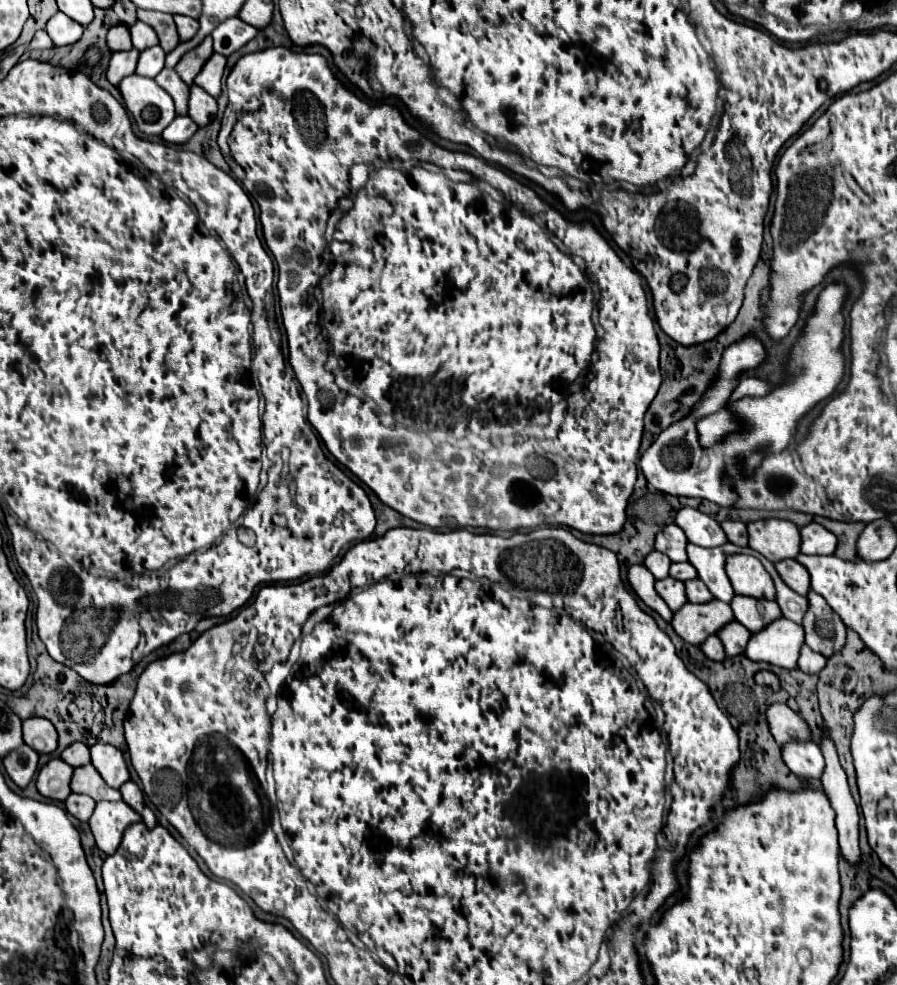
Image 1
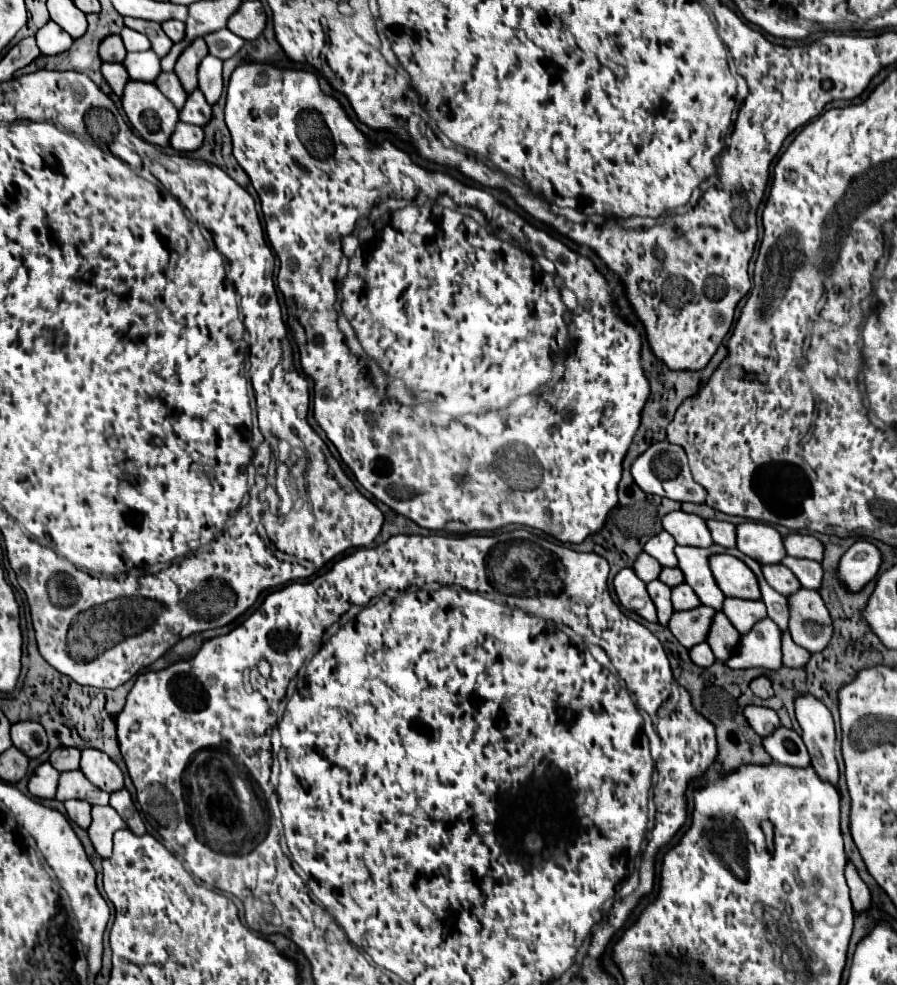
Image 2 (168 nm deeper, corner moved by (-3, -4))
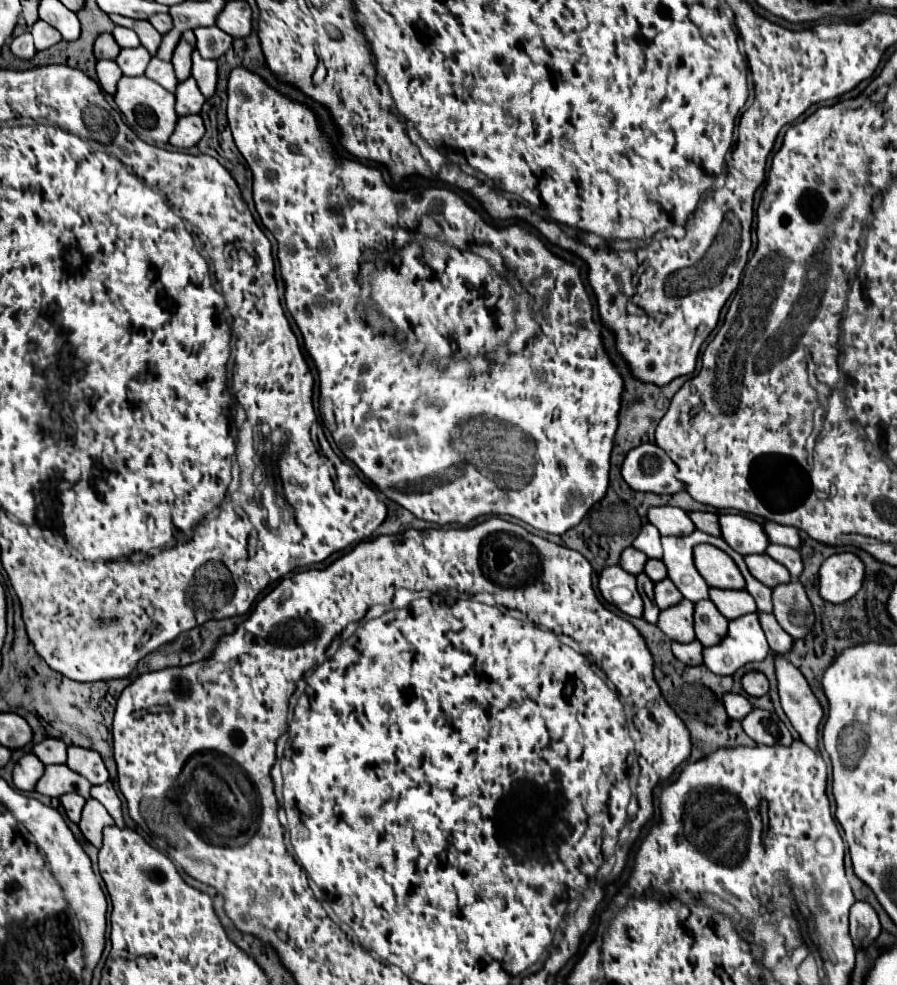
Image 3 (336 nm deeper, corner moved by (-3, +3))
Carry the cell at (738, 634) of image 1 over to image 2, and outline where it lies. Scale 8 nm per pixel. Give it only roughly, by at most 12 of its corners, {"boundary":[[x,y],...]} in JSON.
{"boundary":[[716,611],[706,643],[716,659],[726,661],[740,633]]}

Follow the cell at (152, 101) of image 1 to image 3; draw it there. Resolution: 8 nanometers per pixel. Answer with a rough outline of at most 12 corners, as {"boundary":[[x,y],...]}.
{"boundary":[[122,76],[116,98],[128,126],[168,142],[174,94],[148,76]]}

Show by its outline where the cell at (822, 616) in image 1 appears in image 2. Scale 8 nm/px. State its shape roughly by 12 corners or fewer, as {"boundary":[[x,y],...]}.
{"boundary":[[810,589],[788,595],[788,631],[796,645],[822,651],[832,627]]}

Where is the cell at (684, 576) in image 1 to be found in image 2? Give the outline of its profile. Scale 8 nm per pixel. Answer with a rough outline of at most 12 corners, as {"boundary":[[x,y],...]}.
{"boundary":[[662,567],[658,579],[668,587],[682,583],[678,567]]}

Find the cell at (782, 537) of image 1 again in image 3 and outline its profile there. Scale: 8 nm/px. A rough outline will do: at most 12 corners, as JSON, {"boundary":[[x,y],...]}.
{"boundary":[[722,514],[722,538],[742,556],[764,554],[762,524],[742,514]]}

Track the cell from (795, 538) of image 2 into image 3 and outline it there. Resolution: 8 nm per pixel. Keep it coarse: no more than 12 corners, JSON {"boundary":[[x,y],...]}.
{"boundary":[[766,522],[764,532],[772,544],[800,548],[794,526]]}

